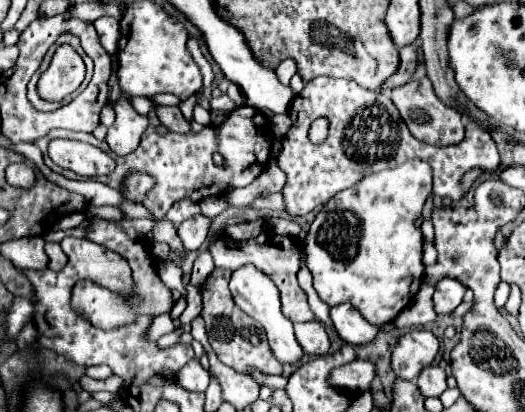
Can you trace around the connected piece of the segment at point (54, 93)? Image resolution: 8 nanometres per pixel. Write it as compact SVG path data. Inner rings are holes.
M59 46L51 66L41 74L37 90L41 98L49 102L60 102L75 92L85 78L85 64L71 46Z

